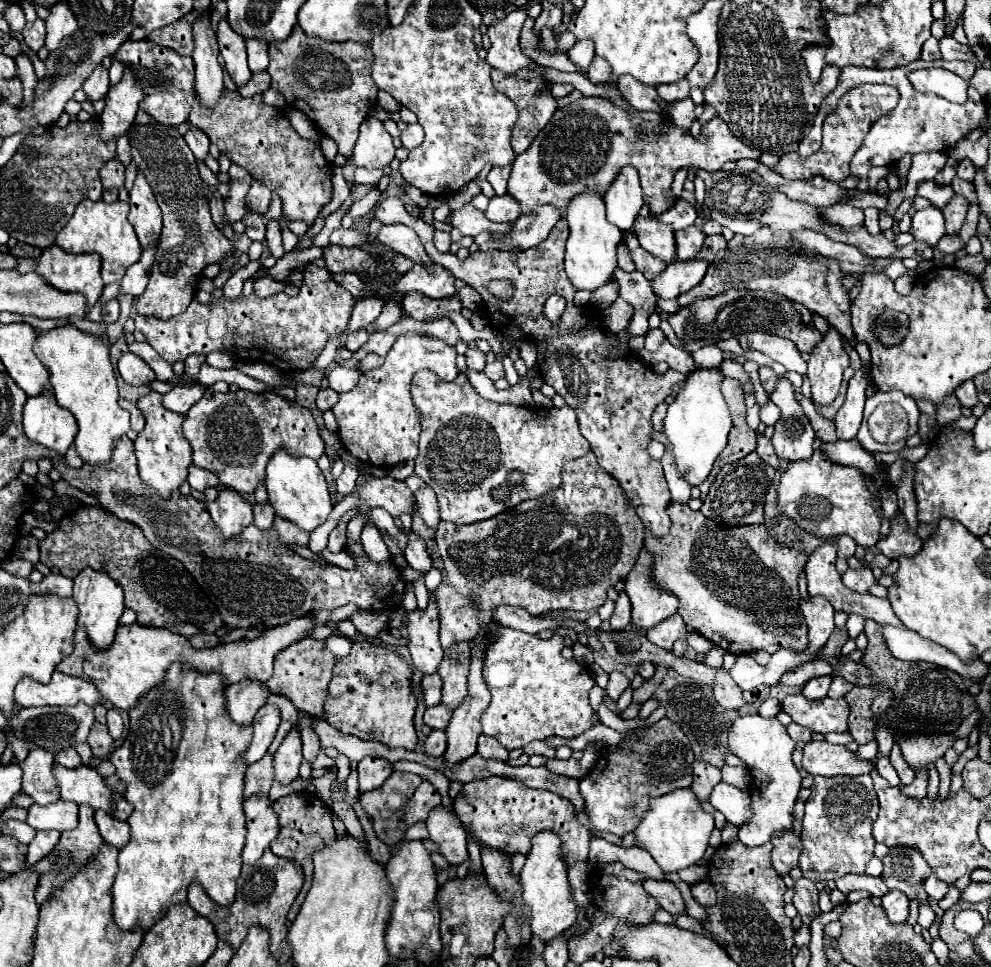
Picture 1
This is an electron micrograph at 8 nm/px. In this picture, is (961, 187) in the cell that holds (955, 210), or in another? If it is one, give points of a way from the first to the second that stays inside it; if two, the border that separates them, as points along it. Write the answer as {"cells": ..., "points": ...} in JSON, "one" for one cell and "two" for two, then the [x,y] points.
{"cells":"two","points":[[955,194],[964,196],[970,203]]}

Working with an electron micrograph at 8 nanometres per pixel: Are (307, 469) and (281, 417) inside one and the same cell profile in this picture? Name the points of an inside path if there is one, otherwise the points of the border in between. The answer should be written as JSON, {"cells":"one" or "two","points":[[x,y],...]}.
{"cells":"two","points":[[265,486],[268,461],[271,461],[271,458],[278,451],[284,450],[289,453],[289,456],[295,458],[309,457],[317,461]]}

